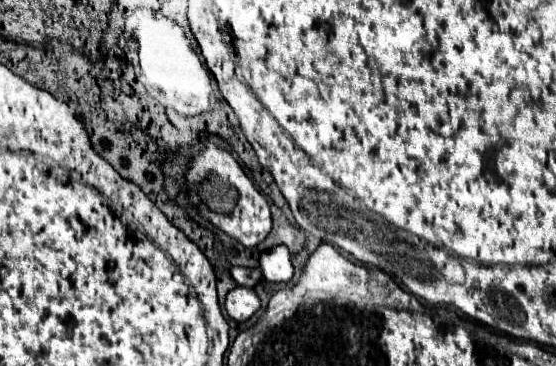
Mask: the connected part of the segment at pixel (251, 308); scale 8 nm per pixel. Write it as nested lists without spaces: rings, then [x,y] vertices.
[[[234,287],[226,297],[226,311],[236,323],[248,321],[260,309],[260,299],[254,289]]]

